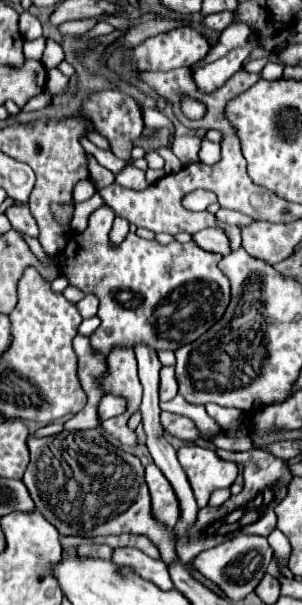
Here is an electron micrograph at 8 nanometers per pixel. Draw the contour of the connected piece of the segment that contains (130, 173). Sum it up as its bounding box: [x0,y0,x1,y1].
[115,165,151,191]

